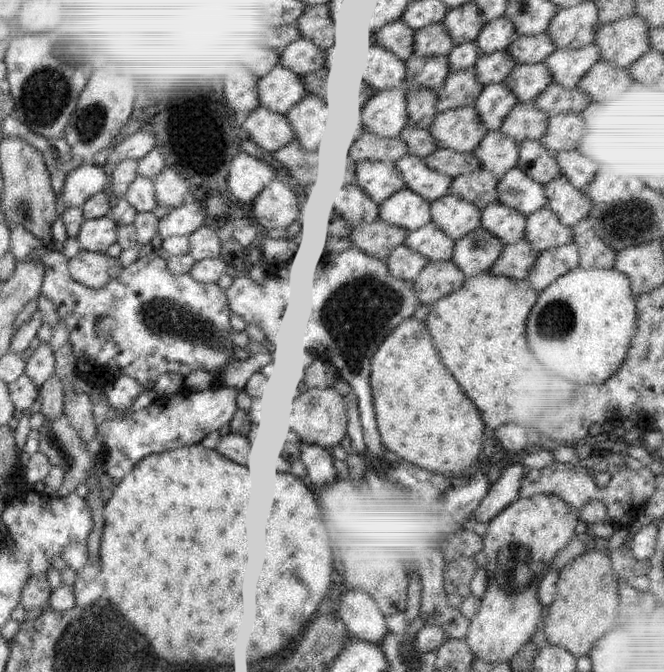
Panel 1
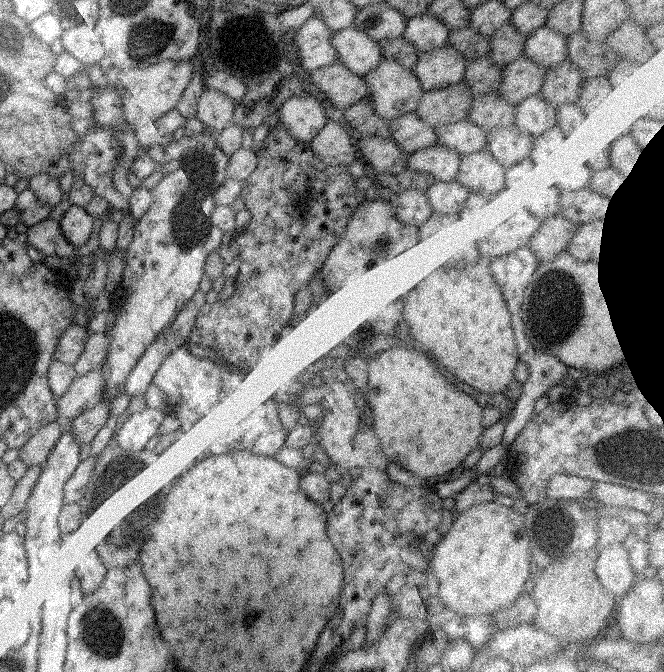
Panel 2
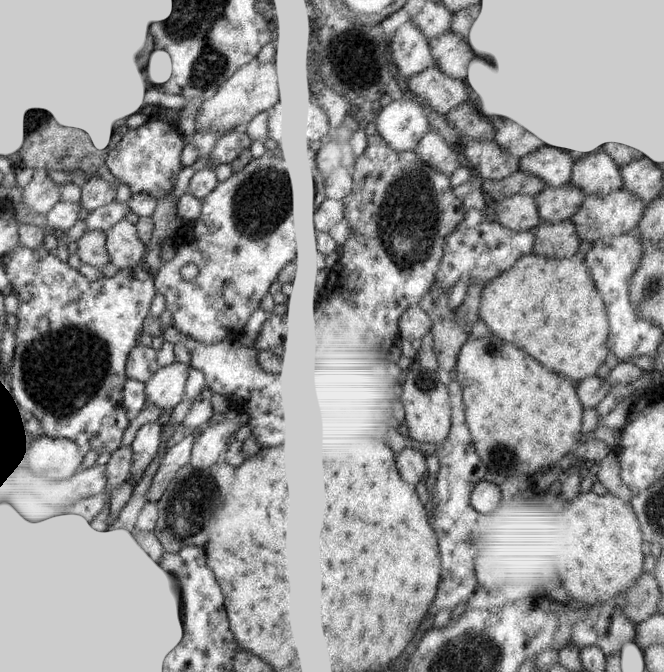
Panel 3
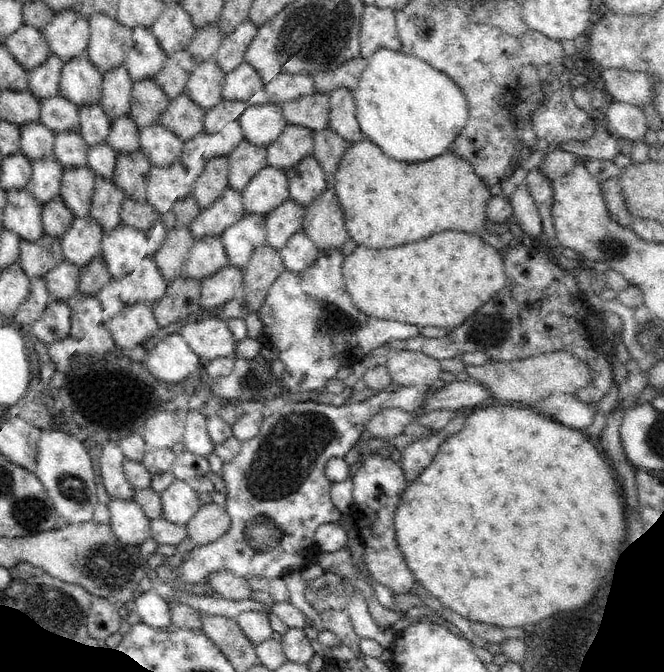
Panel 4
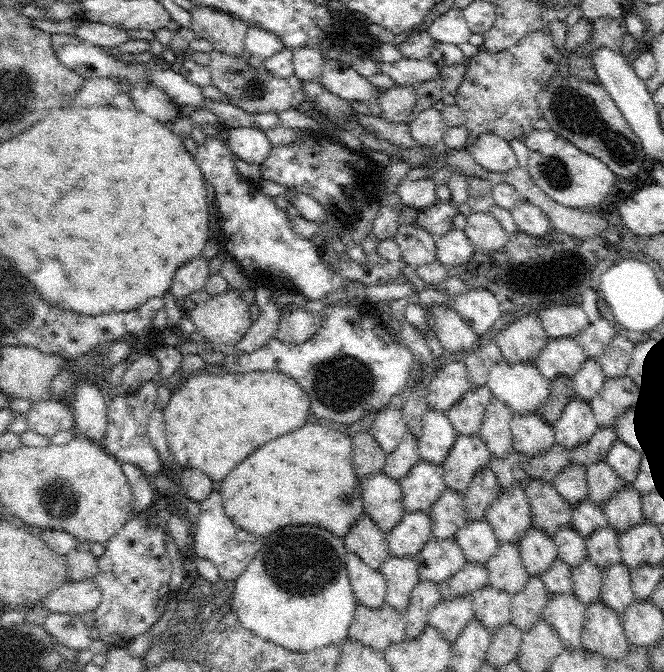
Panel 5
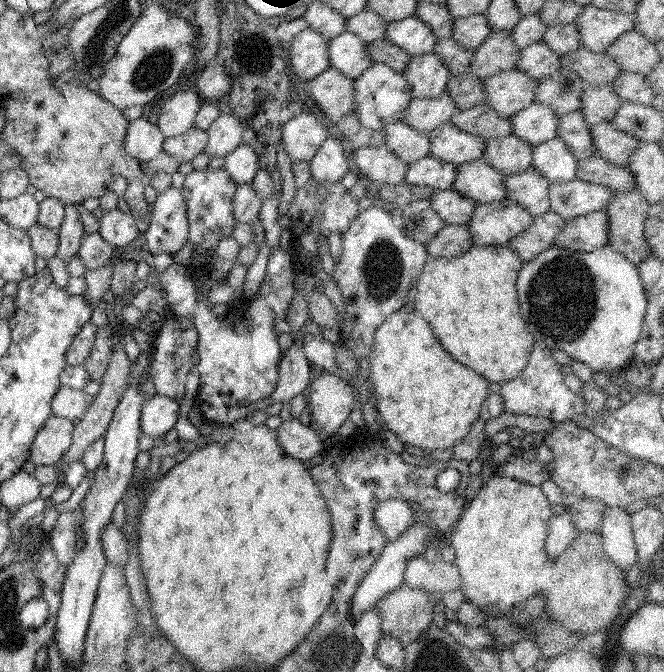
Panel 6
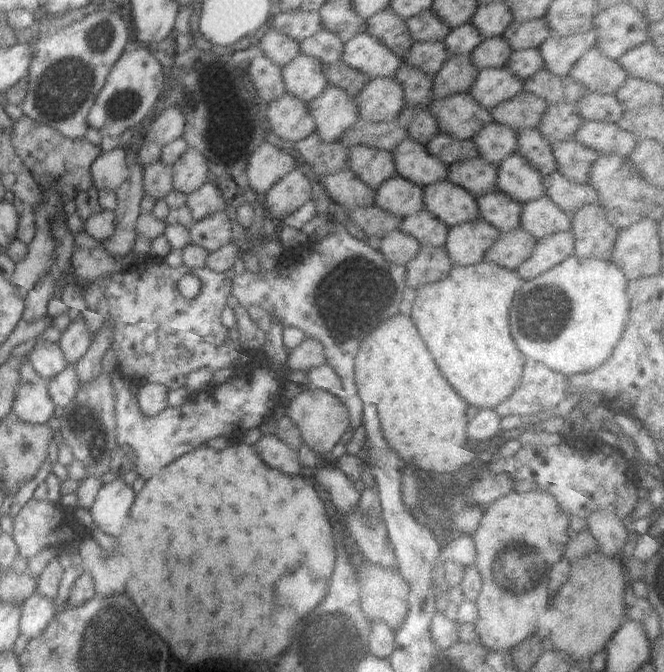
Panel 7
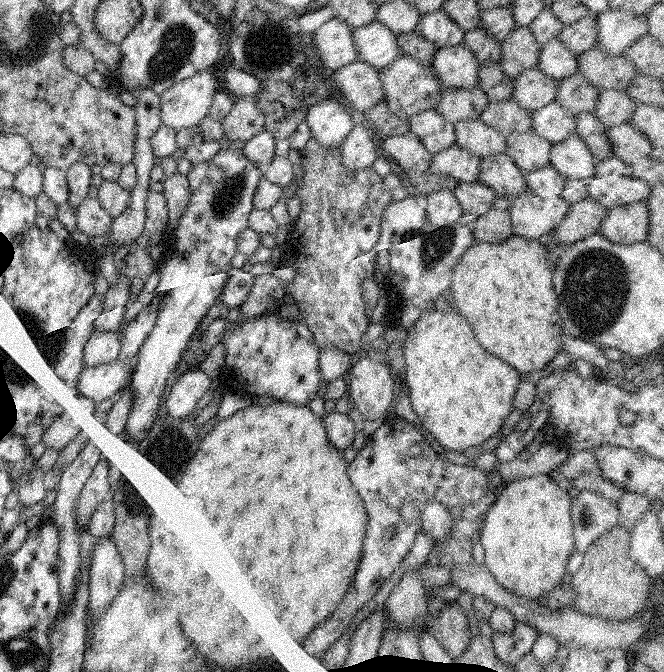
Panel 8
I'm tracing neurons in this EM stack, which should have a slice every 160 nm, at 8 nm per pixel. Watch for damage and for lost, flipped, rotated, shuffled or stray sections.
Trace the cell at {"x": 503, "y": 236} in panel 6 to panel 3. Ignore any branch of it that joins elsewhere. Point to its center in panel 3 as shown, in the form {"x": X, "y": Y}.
{"x": 618, "y": 214}

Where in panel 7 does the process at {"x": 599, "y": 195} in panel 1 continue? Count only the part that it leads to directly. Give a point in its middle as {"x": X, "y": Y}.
{"x": 626, "y": 198}

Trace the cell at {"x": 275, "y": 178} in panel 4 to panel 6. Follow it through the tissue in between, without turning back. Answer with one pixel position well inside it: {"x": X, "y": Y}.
{"x": 484, "y": 183}

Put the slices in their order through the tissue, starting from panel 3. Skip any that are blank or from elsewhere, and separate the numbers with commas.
3, 2, 8, 6, 5, 7, 1, 4

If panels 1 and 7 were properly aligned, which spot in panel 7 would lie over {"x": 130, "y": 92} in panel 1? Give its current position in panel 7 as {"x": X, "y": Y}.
{"x": 140, "y": 92}

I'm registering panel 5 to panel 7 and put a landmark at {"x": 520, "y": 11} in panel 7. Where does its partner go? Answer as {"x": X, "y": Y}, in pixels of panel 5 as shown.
{"x": 602, "y": 559}

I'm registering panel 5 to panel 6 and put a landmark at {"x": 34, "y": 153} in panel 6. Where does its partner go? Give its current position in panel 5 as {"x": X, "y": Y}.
{"x": 516, "y": 50}

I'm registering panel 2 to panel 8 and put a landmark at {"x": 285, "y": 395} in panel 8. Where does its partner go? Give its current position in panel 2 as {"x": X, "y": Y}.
{"x": 242, "y": 450}

